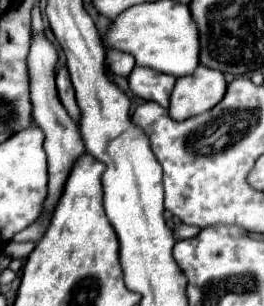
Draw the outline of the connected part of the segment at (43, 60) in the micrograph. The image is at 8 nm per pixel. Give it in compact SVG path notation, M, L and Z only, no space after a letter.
M45 36L33 38L29 58L27 58L27 68L29 68L29 78L31 78L31 104L33 104L33 118L45 134L43 148L47 152L47 162L49 162L49 192L47 192L47 198L43 204L43 214L55 210L55 206L61 198L63 186L71 174L73 164L85 154L85 144L83 144L79 126L67 114L67 110L63 108L63 104L59 102L59 96L57 96L55 64L57 64L57 50L53 48L53 44Z

